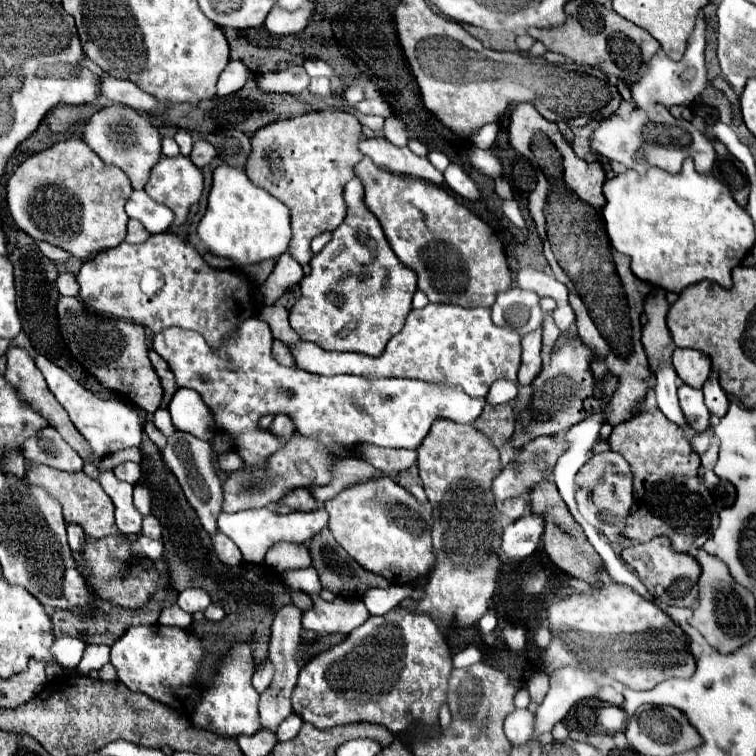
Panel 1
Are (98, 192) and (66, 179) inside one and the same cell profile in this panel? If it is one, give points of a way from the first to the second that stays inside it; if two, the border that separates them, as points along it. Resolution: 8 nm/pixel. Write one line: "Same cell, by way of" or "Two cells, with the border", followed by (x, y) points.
Same cell, by way of (82, 191)

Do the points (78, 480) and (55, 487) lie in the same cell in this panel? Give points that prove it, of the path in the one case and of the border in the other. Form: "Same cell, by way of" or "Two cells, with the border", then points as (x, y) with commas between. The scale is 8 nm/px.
Same cell, by way of (57, 482)

